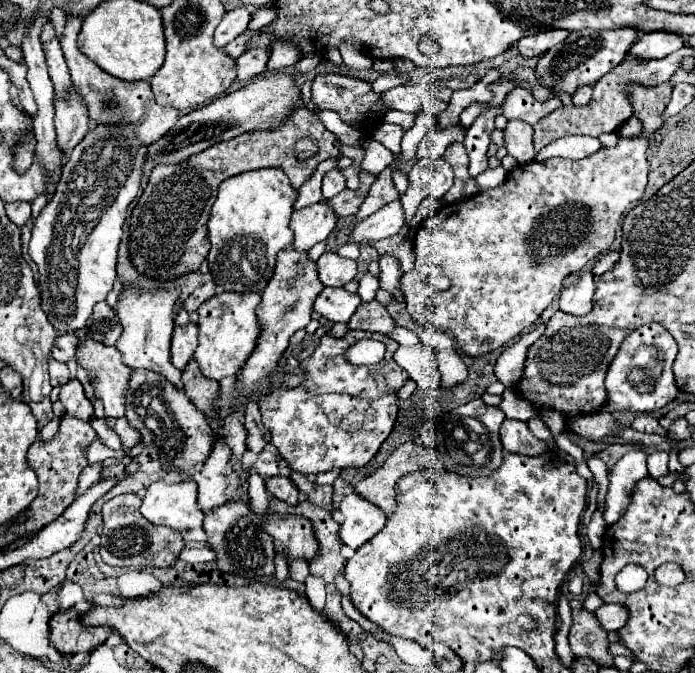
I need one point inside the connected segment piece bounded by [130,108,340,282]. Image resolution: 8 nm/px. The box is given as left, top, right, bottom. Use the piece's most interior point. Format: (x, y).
(168, 237)

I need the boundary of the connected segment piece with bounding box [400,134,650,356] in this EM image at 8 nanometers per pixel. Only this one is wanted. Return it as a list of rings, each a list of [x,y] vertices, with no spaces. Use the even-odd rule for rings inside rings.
[[[638,134],[620,138],[616,146],[600,148],[594,156],[584,160],[552,158],[518,164],[508,172],[502,186],[444,204],[416,230],[416,266],[400,280],[410,316],[418,326],[434,326],[442,332],[452,332],[460,350],[466,350],[464,354],[468,356],[488,354],[522,334],[540,318],[554,296],[560,294],[562,280],[568,274],[582,270],[590,260],[608,252],[624,212],[644,194],[648,180],[648,142],[648,134]],[[430,274],[450,278],[452,288],[446,292],[432,290],[424,284],[424,278]]]

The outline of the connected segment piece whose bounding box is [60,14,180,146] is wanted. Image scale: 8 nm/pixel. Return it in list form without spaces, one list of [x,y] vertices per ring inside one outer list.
[[[68,14],[66,16],[66,28],[60,36],[60,46],[62,46],[62,52],[64,52],[64,58],[66,58],[66,64],[68,64],[68,70],[70,70],[70,76],[72,76],[72,84],[80,90],[80,94],[84,96],[84,102],[88,106],[88,112],[90,112],[90,118],[100,124],[100,122],[124,122],[124,124],[132,124],[140,136],[140,140],[148,146],[156,140],[160,140],[160,136],[168,134],[176,120],[180,118],[180,110],[172,108],[172,106],[160,106],[156,104],[154,100],[154,94],[150,90],[150,84],[148,82],[124,82],[120,78],[114,78],[110,76],[108,72],[104,72],[102,68],[98,68],[92,60],[88,60],[76,46],[76,38],[78,38],[78,32],[82,28],[82,16],[78,14]]]

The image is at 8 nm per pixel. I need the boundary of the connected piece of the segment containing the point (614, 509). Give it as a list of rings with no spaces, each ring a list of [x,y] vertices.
[[[628,452],[610,470],[608,474],[610,484],[608,484],[606,512],[604,512],[604,520],[608,526],[620,520],[620,516],[626,512],[630,504],[630,496],[636,482],[648,476],[646,456],[648,456],[646,452]]]

